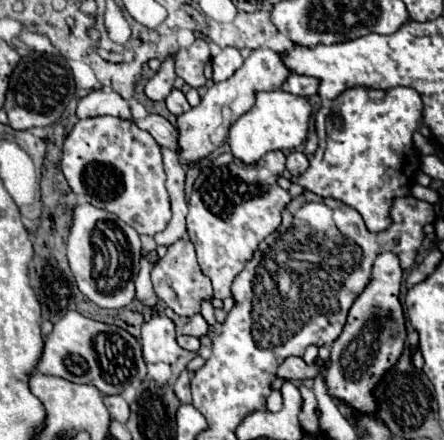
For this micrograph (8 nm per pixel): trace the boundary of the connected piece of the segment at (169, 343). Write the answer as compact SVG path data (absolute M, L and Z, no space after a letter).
M152 313L150 321L142 325L140 343L146 363L174 363L182 355L182 347L176 343L172 319L160 313Z

